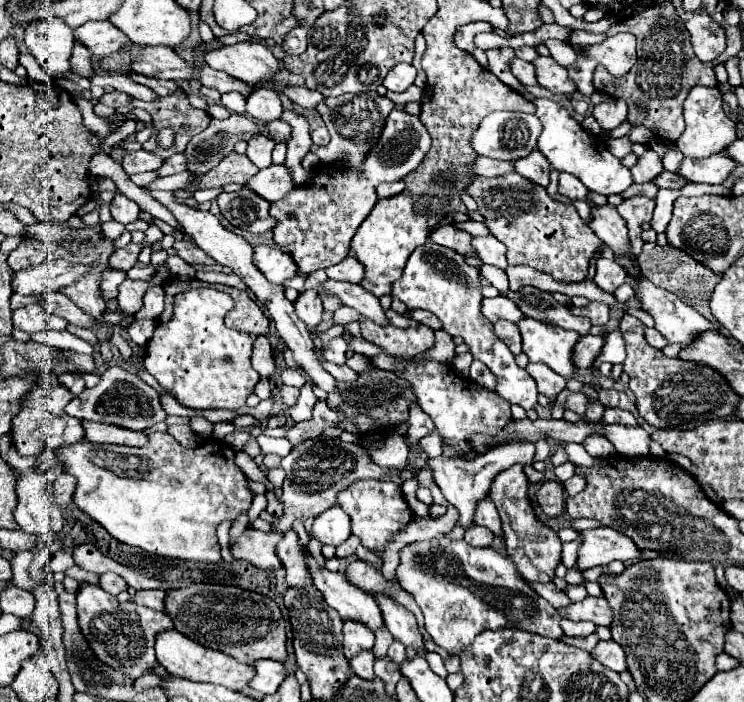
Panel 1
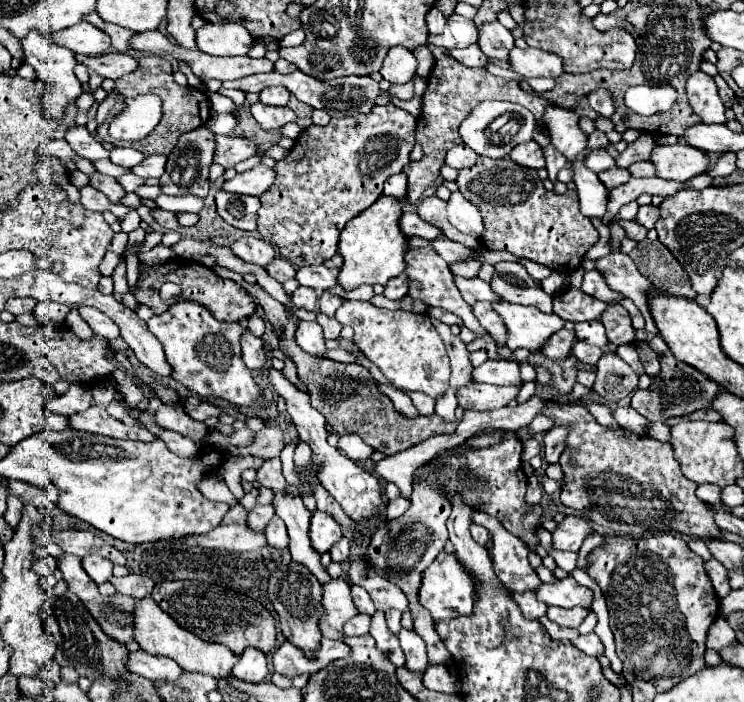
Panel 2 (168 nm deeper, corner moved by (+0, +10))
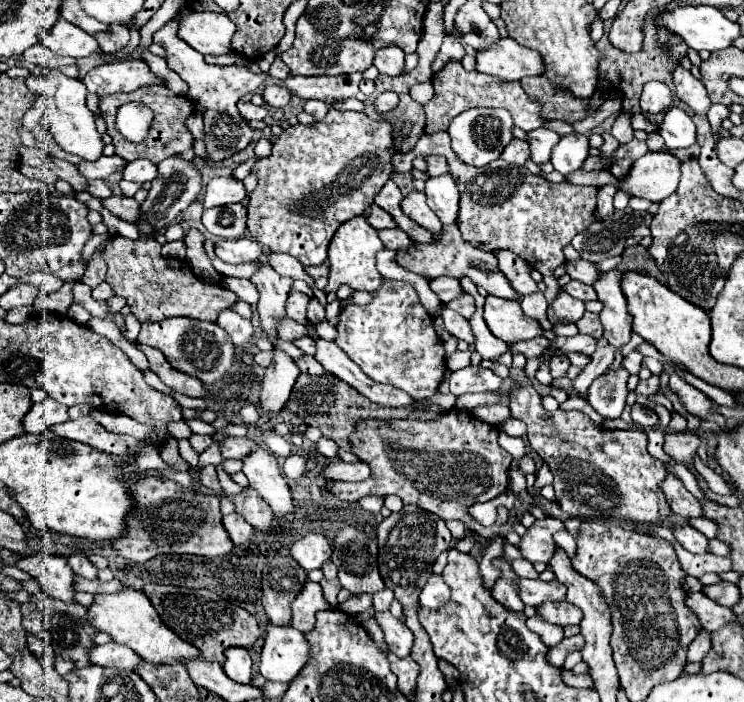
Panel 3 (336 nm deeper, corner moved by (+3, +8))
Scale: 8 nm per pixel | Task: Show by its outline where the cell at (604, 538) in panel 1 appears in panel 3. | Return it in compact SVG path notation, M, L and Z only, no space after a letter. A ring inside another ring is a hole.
M547 516L547 518L535 520L535 524L529 526L529 530L521 536L521 542L519 542L519 552L523 554L523 558L529 562L547 564L555 552L553 534L557 530L565 530L559 518Z

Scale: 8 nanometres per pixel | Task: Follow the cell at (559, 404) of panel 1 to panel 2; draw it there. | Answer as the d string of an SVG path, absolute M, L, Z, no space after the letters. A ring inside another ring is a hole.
M538 414L532 422L530 422L530 432L534 432L534 434L538 434L538 432L548 432L550 428L552 428L552 422L554 420L550 420L550 416L544 416L544 414Z

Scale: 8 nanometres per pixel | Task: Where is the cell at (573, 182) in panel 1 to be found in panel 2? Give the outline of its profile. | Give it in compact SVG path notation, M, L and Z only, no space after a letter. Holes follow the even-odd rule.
M548 146L544 148L544 158L546 158L546 170L550 174L550 182L556 184L558 182L558 172L568 166L568 160L564 160L564 156L560 156L560 152L556 152L556 148Z

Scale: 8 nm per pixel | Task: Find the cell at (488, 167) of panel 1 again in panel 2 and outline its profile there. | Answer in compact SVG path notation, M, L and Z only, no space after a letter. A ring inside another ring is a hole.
M458 144L456 148L452 148L446 154L446 164L450 168L456 168L456 170L472 166L472 164L476 164L476 160L478 160L478 154L472 148L468 148L466 144Z

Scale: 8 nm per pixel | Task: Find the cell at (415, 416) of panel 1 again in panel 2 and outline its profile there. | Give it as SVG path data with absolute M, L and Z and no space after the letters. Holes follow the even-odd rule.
M378 384L378 386L380 386L380 390L394 402L394 408L396 408L400 414L404 414L406 418L416 418L416 416L420 416L420 414L418 414L418 408L412 404L412 400L410 400L404 392L400 392L400 390L392 388L392 386L386 386L386 384Z

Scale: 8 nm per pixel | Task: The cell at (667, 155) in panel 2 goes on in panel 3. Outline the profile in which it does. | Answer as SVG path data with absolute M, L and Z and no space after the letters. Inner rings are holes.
M647 152L637 158L627 176L619 180L619 190L651 202L661 202L677 190L679 164L681 162L667 152Z

